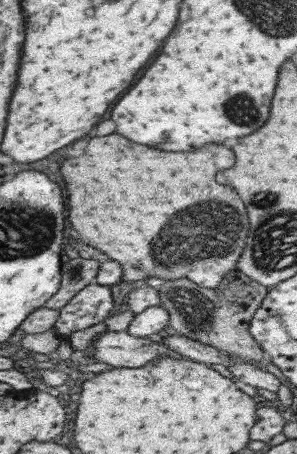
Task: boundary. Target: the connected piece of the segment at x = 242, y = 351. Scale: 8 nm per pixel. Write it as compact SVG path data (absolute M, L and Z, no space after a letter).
M239 270L218 287L207 288L188 278L164 280L159 288L162 306L170 312L170 331L210 344L240 360L263 360L265 351L251 334L251 323L261 308L267 288Z

